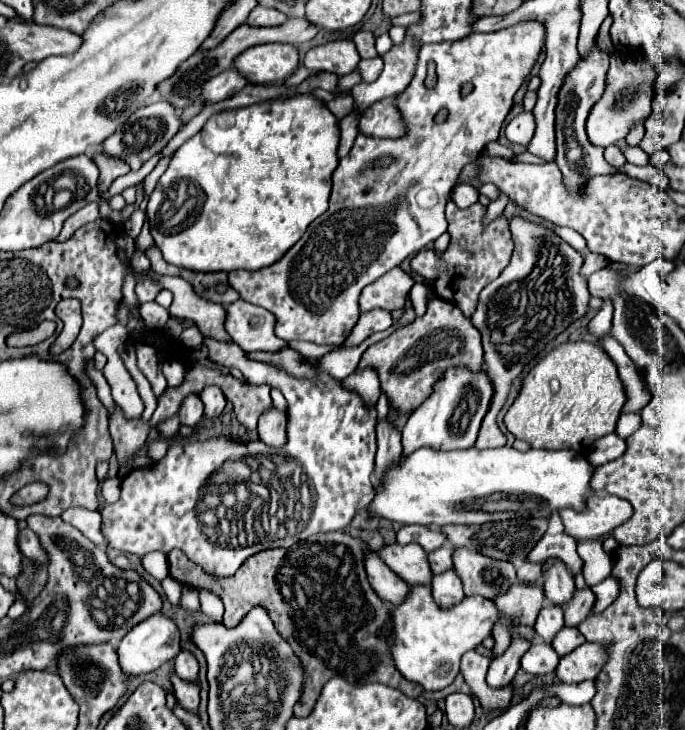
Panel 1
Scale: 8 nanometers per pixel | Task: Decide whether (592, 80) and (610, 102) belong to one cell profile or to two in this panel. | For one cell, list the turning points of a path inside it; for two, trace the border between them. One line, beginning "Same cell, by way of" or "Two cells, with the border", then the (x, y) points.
Two cells, with the border (605, 147), (594, 146), (589, 141), (585, 123), (587, 123), (588, 116), (596, 102), (604, 95), (610, 54)

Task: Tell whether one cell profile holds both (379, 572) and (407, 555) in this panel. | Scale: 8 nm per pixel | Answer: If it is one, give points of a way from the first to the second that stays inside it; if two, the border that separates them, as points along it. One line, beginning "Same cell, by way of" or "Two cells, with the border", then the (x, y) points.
Two cells, with the border (377, 552), (382, 562), (389, 566), (390, 570), (398, 578), (401, 578), (410, 586)

